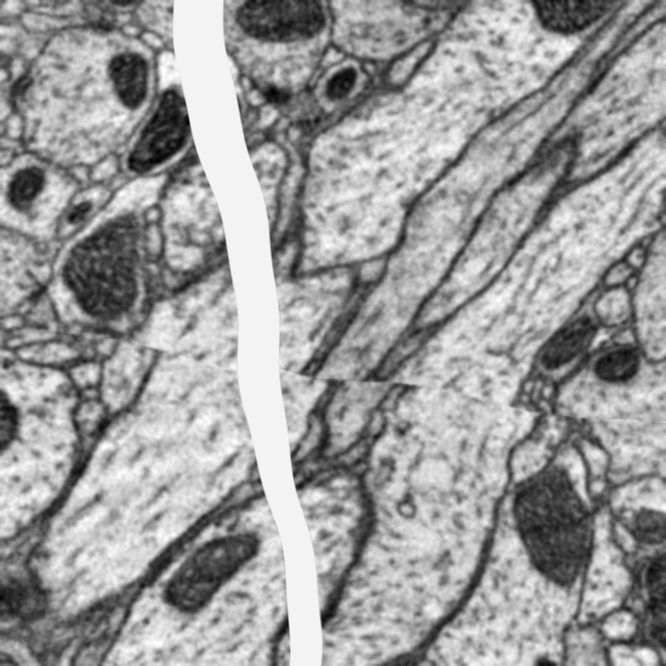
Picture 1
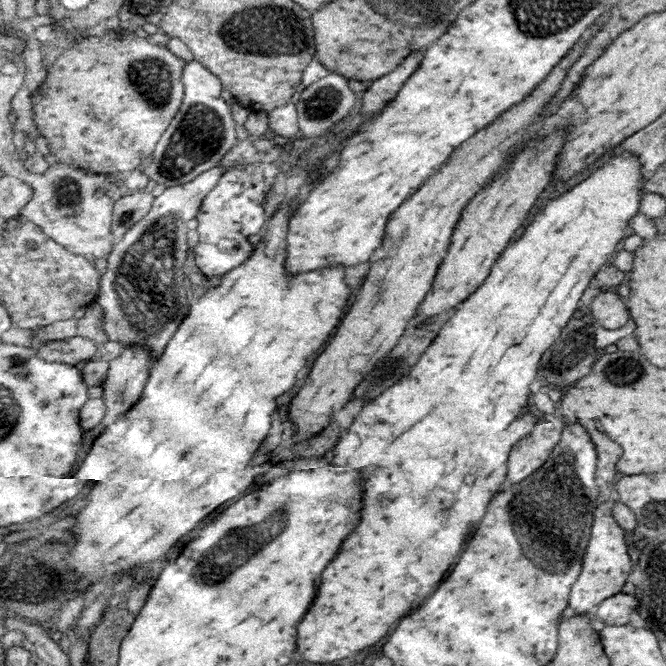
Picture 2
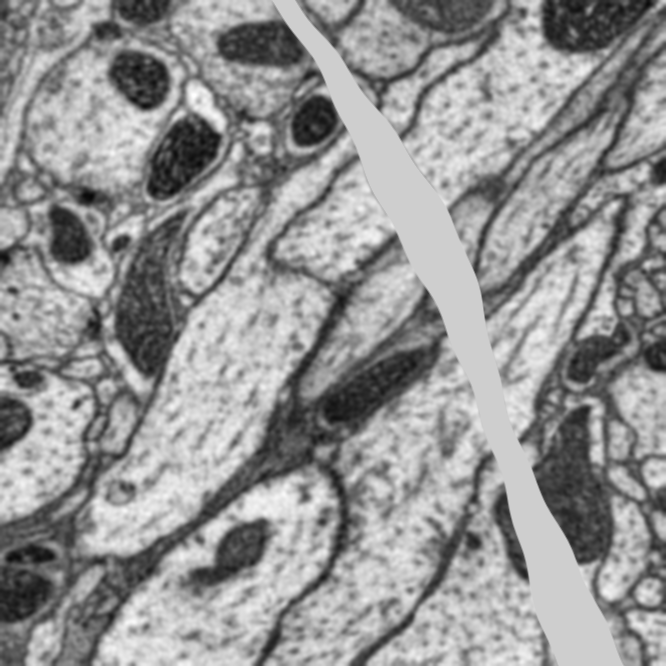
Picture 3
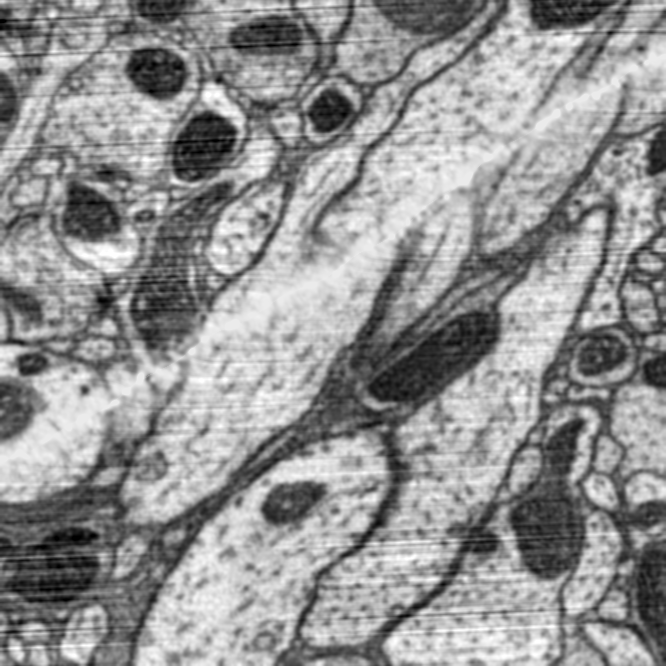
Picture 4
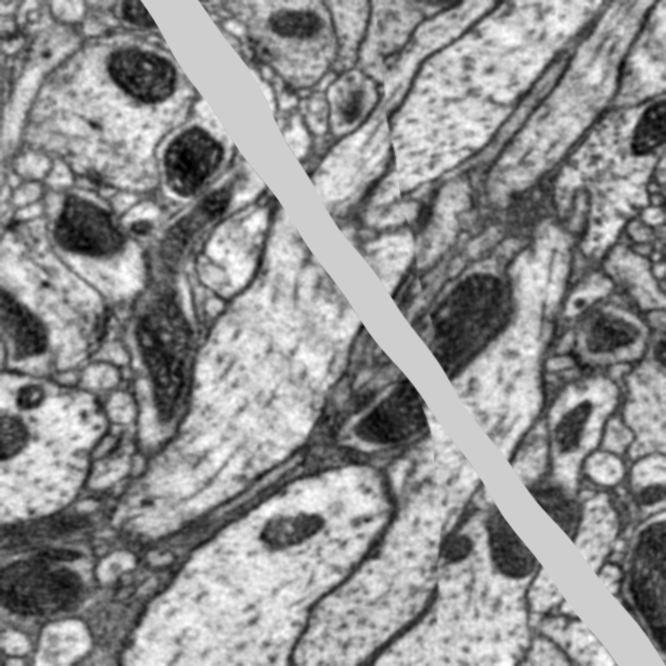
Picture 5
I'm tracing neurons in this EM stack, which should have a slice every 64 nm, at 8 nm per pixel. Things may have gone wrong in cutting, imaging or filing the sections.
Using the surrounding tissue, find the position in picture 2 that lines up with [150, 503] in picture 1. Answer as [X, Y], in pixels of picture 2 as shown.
[171, 490]

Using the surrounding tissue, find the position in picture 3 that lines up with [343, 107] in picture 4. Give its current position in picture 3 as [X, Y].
[328, 119]

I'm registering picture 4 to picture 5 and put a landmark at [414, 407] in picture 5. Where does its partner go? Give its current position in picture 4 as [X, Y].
[437, 365]

